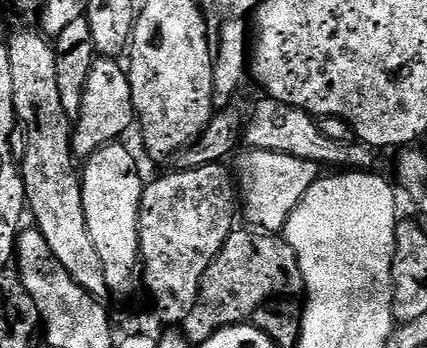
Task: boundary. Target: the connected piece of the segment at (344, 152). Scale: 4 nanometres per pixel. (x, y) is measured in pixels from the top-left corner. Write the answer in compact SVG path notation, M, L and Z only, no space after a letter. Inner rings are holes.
M264 99L264 102L256 109L256 118L248 125L248 130L243 130L242 137L249 141L252 149L262 151L274 151L282 155L294 155L298 159L315 161L321 167L327 165L342 165L348 171L368 171L373 168L377 154L369 146L363 143L343 145L334 143L334 139L326 139L322 135L319 124L312 114L304 109L293 109L292 106L282 101Z

